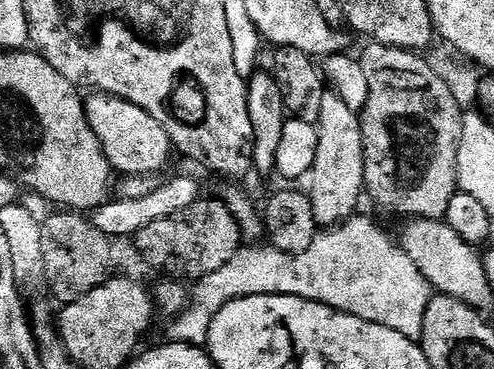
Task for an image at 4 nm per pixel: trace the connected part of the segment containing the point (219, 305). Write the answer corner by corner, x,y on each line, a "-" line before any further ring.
353,216
335,228
317,233
314,244
310,244
310,248
306,248
306,252
301,254
287,254
271,248
241,249
240,253
234,256
234,260
230,260
230,264
218,268
218,272
210,272
210,276
199,279
191,287
188,305
181,314
171,319
172,327
166,335
167,341
203,347
207,343
208,329
214,316
218,316
218,312
222,312
226,304
246,296
266,296
267,294
298,296
302,300
321,302
338,312
358,316
358,320
370,320
370,324
382,324
382,328
394,328
394,332
402,332
402,336
419,339
422,324
426,320
426,308
434,296
432,286
426,280
426,276
418,272
414,260
410,260
410,256
402,247
393,239
391,242
370,219
360,217

